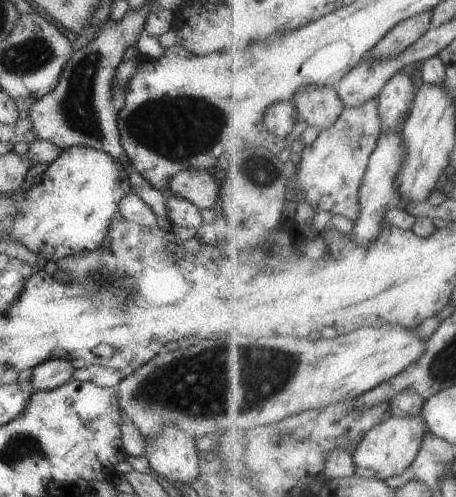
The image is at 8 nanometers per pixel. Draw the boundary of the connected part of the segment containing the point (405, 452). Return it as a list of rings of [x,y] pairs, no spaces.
[[[393,415],[387,422],[382,422],[370,430],[358,450],[354,454],[358,476],[378,478],[388,481],[388,478],[404,474],[410,466],[417,462],[424,446],[424,440],[431,430],[426,431],[424,416],[398,417]]]

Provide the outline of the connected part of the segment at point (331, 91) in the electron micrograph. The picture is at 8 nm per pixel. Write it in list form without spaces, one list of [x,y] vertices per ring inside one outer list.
[[[308,86],[296,96],[294,102],[300,110],[301,118],[308,125],[320,126],[323,131],[332,128],[347,108],[335,87]]]

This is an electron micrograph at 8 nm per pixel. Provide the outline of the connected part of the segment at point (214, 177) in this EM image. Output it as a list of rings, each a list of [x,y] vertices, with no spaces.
[[[188,168],[174,174],[168,182],[172,195],[192,202],[198,209],[218,207],[220,177],[216,173]]]

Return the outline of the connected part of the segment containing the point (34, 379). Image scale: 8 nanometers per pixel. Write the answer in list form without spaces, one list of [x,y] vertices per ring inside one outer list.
[[[52,358],[32,370],[29,382],[34,391],[50,391],[70,382],[75,370],[70,360]]]

